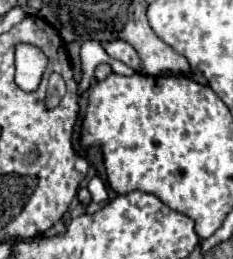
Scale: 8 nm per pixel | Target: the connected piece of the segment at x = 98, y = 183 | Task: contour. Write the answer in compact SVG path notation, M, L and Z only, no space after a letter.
M92 178L90 182L88 182L88 190L90 190L90 194L92 194L92 200L96 202L96 204L100 204L100 202L106 202L108 200L108 188L106 188L106 184L104 184L104 180L102 178Z

